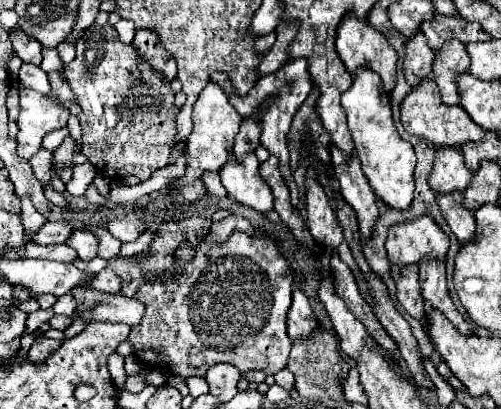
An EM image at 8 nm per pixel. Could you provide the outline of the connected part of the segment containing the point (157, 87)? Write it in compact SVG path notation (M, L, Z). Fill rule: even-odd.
M90 26L82 38L76 42L76 60L64 66L66 80L80 104L80 128L82 128L82 148L80 152L100 170L102 176L114 180L126 174L138 176L142 182L150 178L154 170L160 170L168 164L172 148L172 138L176 136L176 116L178 108L174 106L174 92L170 84L150 68L150 64L140 62L136 50L118 40L114 26Z

